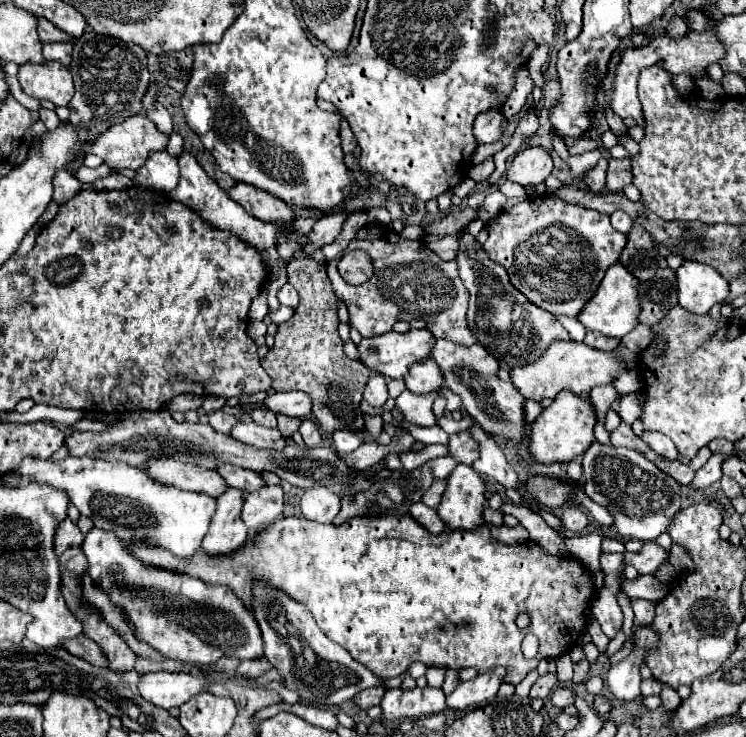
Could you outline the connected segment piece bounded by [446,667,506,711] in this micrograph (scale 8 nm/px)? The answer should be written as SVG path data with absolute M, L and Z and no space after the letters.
M504 667L492 669L484 675L476 675L470 681L460 681L456 689L446 697L446 705L454 711L464 711L470 707L482 707L494 701L498 687L506 675Z

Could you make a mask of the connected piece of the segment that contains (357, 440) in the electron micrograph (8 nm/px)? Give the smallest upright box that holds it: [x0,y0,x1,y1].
[332,429,366,453]

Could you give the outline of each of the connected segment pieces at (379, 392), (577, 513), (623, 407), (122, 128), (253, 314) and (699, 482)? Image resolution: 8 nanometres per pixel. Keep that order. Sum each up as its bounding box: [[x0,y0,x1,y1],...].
[[364,375,388,407],[562,505,588,533],[618,389,646,425],[90,115,168,171],[248,289,268,321],[690,453,728,489]]

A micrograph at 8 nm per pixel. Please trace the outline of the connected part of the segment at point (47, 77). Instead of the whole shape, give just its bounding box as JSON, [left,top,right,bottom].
[18,61,74,107]

